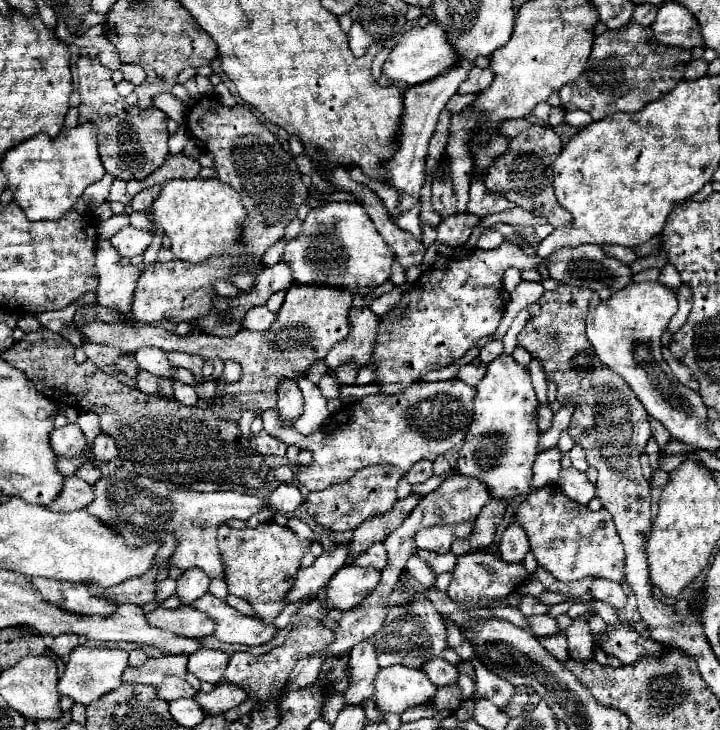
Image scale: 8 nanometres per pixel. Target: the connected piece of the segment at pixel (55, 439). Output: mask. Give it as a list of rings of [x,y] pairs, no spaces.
[[[66,424],[64,428],[56,428],[52,432],[52,448],[56,450],[58,456],[76,458],[84,452],[86,438],[78,424]]]

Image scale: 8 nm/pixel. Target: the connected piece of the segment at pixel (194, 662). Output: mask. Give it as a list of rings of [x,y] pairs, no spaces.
[[[204,648],[190,656],[188,672],[194,674],[200,682],[210,682],[216,686],[222,682],[222,674],[228,666],[228,660],[230,660],[230,654]]]

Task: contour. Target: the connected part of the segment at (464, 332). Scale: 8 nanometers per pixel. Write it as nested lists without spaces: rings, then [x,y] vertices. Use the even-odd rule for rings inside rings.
[[[502,242],[494,250],[472,250],[462,260],[450,260],[446,270],[430,268],[414,288],[402,294],[402,302],[380,318],[378,344],[374,348],[376,376],[382,394],[400,394],[422,374],[460,360],[482,336],[494,334],[502,312],[502,274],[508,268],[532,270],[544,266],[544,258],[526,256],[518,246]]]

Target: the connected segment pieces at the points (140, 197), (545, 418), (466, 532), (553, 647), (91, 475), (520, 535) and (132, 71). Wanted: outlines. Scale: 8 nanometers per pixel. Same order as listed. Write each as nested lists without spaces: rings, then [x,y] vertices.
[[[154,185],[135,195],[131,200],[133,211],[147,211],[152,207],[155,198],[161,190],[161,185]]]
[[[538,404],[536,412],[538,412],[538,428],[540,428],[540,432],[548,430],[548,424],[552,422],[552,410],[550,410],[550,406]]]
[[[474,522],[424,528],[424,530],[418,530],[418,534],[416,534],[416,546],[438,552],[438,554],[446,554],[446,552],[450,552],[450,546],[454,540],[470,538],[472,530],[474,530]]]
[[[558,632],[556,636],[540,636],[538,640],[544,646],[544,650],[548,650],[556,660],[566,662],[570,658],[568,642],[566,642],[566,634],[564,632]]]
[[[85,462],[75,473],[75,476],[87,481],[90,485],[94,485],[102,478],[102,474],[98,468],[91,463]]]
[[[508,524],[506,532],[502,536],[502,542],[498,546],[498,552],[500,552],[502,560],[510,562],[510,564],[520,564],[520,562],[524,562],[528,550],[530,550],[530,546],[528,546],[524,530],[520,530],[520,526],[510,526]]]
[[[122,64],[120,70],[123,73],[124,79],[135,86],[142,84],[146,78],[144,70],[138,64]]]

